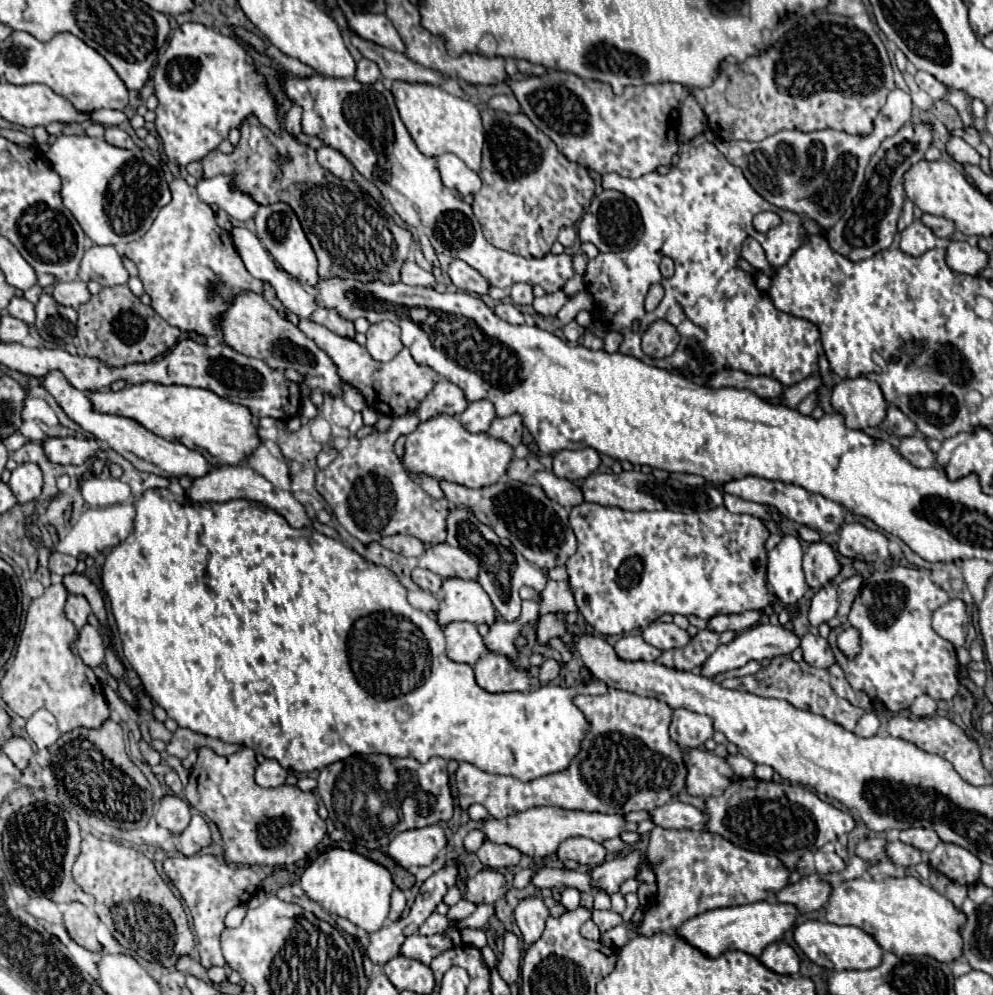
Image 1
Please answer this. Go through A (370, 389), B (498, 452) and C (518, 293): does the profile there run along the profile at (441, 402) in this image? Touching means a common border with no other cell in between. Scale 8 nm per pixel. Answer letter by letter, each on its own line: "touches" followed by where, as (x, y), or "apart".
A: touches (427, 395)
B: touches (439, 415)
C: apart

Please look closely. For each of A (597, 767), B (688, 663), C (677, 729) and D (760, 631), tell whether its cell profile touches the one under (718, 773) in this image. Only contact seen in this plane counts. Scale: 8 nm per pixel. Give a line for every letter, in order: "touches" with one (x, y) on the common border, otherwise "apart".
A: touches (684, 767)
B: apart
C: touches (692, 747)
D: apart

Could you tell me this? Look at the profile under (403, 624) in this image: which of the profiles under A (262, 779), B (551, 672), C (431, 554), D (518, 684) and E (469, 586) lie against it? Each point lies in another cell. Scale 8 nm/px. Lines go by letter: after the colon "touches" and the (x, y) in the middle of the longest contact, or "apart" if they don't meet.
A: touches (278, 763)
B: touches (546, 684)
C: apart
D: touches (498, 692)
E: touches (437, 623)

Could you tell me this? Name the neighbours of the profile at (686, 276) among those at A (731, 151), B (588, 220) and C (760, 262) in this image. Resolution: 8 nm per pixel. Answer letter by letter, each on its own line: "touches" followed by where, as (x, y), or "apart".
A: touches (754, 189)
B: touches (640, 217)
C: touches (760, 245)

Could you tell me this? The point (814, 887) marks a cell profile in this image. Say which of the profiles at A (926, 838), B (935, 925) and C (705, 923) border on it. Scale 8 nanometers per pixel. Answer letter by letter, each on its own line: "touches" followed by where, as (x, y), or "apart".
A: apart
B: touches (828, 898)
C: touches (788, 903)

